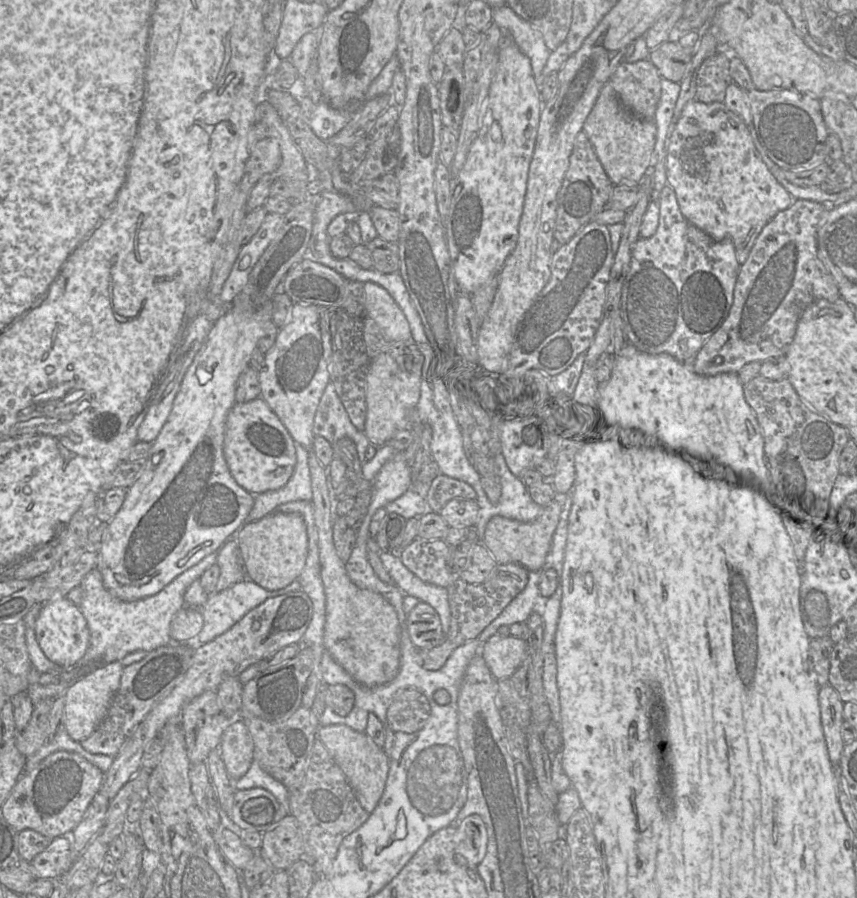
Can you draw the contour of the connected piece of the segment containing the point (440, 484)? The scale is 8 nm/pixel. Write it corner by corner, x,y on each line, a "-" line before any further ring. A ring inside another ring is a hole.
443,474
437,475
432,480
425,496
430,509
436,513
455,498
476,500
477,494
469,484

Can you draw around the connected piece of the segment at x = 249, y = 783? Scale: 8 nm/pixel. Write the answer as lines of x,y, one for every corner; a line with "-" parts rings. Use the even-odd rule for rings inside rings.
253,760
247,773
238,780
232,781
235,790
247,790
251,788
263,788
274,795
285,815
289,813
289,798
287,788
278,780
265,772
259,764

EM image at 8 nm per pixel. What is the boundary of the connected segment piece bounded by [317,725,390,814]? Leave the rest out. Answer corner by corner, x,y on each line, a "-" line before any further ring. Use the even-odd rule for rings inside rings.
346,725
320,726
317,737
342,770
362,808
372,813
385,788
390,764
388,755
365,732
357,732

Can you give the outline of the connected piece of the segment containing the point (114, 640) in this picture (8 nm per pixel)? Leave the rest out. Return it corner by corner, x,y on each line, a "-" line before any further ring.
213,552
157,594
135,601
123,601
113,596
105,587
100,571
91,570
81,582
82,600
79,606
90,631
90,641
84,657
73,667
89,668
97,663
120,662
135,651
149,653
159,647
184,644
172,639
171,622
176,613
185,607
184,595
187,588
216,562
217,552

